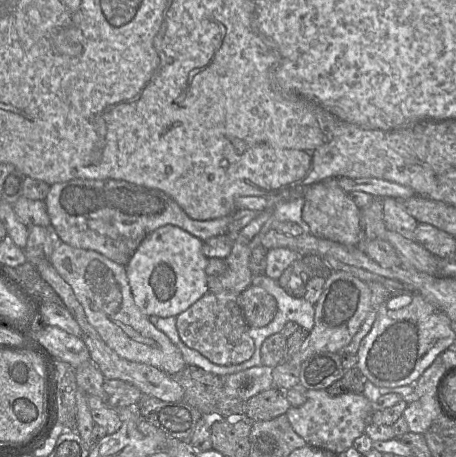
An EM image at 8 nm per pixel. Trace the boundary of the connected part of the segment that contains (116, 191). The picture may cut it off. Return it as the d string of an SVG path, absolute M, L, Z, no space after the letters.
M72 179L55 183L45 198L52 227L61 242L94 250L110 260L127 265L145 237L164 225L176 225L199 239L230 232L231 215L212 220L196 220L163 191L117 179Z

